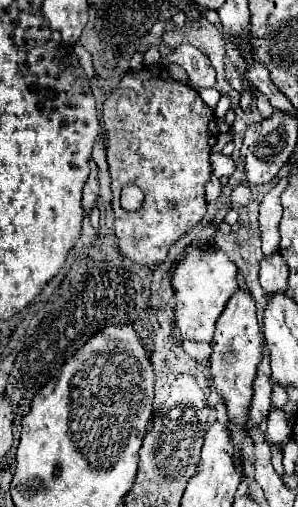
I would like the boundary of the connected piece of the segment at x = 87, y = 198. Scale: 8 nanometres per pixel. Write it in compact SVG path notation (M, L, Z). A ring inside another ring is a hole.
M90 162L90 176L88 176L86 184L84 184L84 194L82 194L82 206L84 206L84 210L92 210L96 206L96 200L98 200L98 188L100 188L100 184L98 184L96 172L98 172L96 164Z

